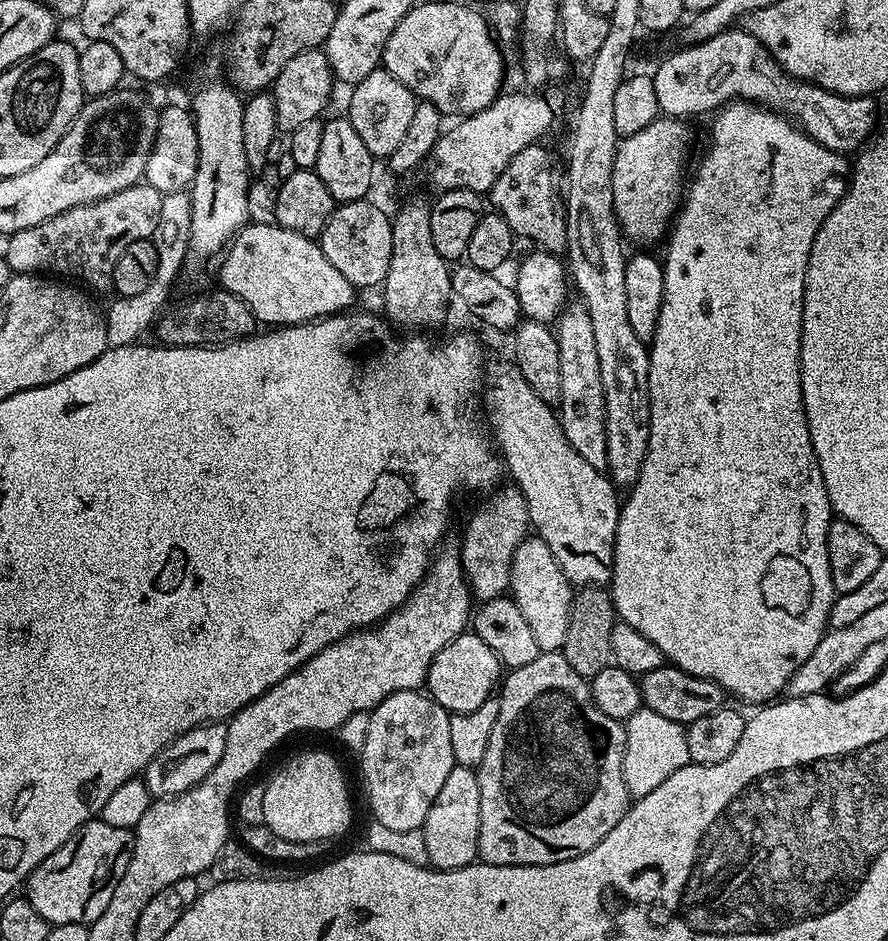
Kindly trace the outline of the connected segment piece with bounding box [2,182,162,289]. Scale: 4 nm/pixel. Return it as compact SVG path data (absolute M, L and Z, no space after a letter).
M141 182L126 190L118 190L118 194L110 194L106 198L82 206L74 206L38 226L30 226L21 232L11 233L7 237L8 249L2 252L2 256L16 274L55 274L60 278L77 276L89 284L87 285L89 289L104 287L107 289L112 283L114 262L118 262L122 250L126 250L130 242L151 237L154 226L158 226L158 210L162 210L162 194L154 190L154 186Z

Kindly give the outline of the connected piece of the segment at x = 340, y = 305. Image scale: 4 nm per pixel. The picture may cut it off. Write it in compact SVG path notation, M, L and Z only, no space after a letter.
M275 222L245 224L232 237L220 262L219 287L242 298L264 326L308 324L323 316L336 316L349 311L352 299L358 296L357 289L326 262L326 254L313 237L286 230Z

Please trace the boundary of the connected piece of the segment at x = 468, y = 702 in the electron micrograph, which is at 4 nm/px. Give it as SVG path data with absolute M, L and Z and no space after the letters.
M465 630L454 642L442 646L428 670L427 695L437 700L448 713L478 710L497 691L502 680L502 665L499 658L478 638L475 632Z

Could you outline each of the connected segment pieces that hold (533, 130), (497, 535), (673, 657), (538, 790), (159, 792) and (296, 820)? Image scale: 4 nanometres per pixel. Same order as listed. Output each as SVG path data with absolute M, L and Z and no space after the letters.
M501 91L486 110L463 117L441 135L426 161L428 180L440 192L469 188L472 192L491 193L494 182L498 182L502 170L510 166L514 154L543 141L555 120L552 104L546 97L531 96L528 92Z
M515 486L504 487L497 487L491 493L493 496L469 518L458 547L460 565L464 567L464 577L468 579L468 590L480 602L493 600L509 591L512 559L530 532L528 507L526 498L522 498L522 490Z
M726 104L711 120L712 141L700 160L700 169L693 176L691 173L687 181L686 195L666 236L668 253L662 256L662 310L658 314L658 326L648 349L650 438L636 483L627 493L628 500L626 496L620 505L610 593L617 617L623 623L634 626L638 634L650 638L650 642L662 650L669 665L676 665L686 674L714 681L729 697L737 696L748 704L756 704L752 706L764 706L775 701L787 689L794 670L798 670L798 666L810 658L814 646L818 646L830 628L828 615L834 593L828 561L828 527L832 525L834 513L804 413L800 339L804 279L810 262L810 250L822 222L848 190L850 160L845 153L826 150L826 146L814 142L814 138L807 136L787 116L779 116L768 108L761 108L759 104Z
M561 651L541 652L534 658L534 662L526 662L526 666L511 669L499 685L498 699L500 701L498 722L494 722L494 730L490 730L486 758L482 758L478 769L482 794L479 859L486 864L553 864L578 858L594 850L594 846L598 846L598 842L602 842L602 838L606 838L606 834L610 834L610 830L614 830L614 826L618 826L618 822L622 822L622 818L628 813L630 797L624 781L624 747L626 746L624 724L610 718L610 714L602 714L602 710L598 710L589 681L566 662Z
M213 722L200 724L197 728L186 730L181 736L171 740L149 762L148 767L142 773L142 779L144 785L148 787L148 793L154 798L171 798L180 796L198 782L202 782L202 778L206 778L206 774L210 774L210 770L214 770L214 766L218 766L222 754L226 751L227 733L227 723Z
M304 752L284 764L272 776L268 785L263 785L258 801L265 828L286 838L290 842L314 842L315 840L335 841L352 824L352 804L348 801L348 784L340 764L328 752Z

